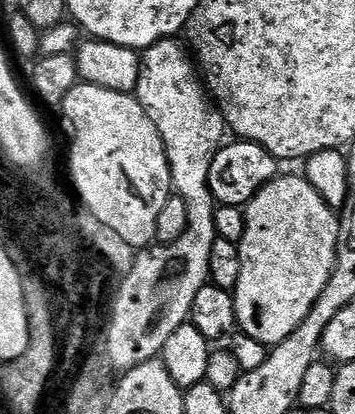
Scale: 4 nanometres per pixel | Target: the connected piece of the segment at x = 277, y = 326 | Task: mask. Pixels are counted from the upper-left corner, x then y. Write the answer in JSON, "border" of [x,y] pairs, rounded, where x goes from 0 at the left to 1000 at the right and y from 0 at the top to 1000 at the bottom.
{"border":[[[859,425],[766,432],[687,502],[687,570],[670,587],[676,676],[656,700],[668,795],[769,841],[811,821],[879,754],[941,655],[955,519]]]}

